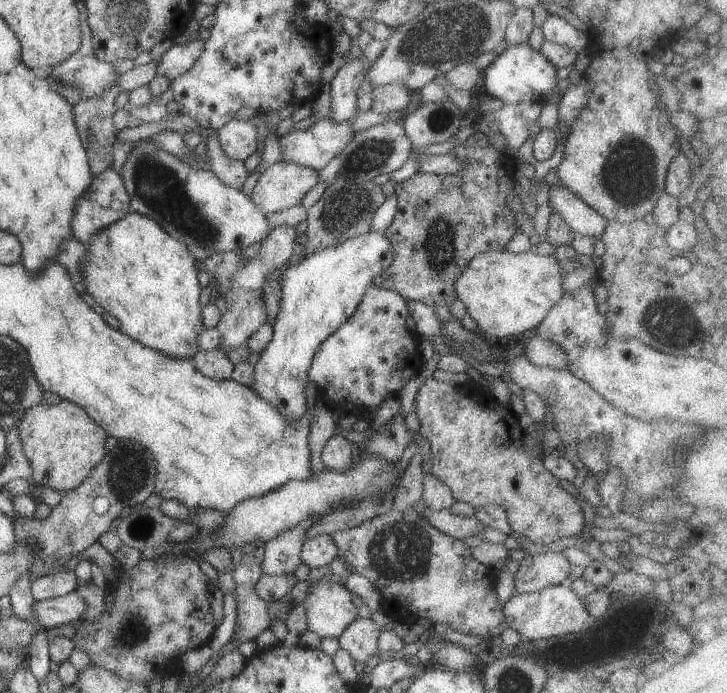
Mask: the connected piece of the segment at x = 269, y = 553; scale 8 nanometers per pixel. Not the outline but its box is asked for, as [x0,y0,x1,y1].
[262,518,317,575]

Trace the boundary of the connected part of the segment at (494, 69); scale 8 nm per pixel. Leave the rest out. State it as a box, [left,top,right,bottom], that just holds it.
[480,42,558,103]

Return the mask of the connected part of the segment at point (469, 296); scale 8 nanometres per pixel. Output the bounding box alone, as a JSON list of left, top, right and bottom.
[454,249,565,342]

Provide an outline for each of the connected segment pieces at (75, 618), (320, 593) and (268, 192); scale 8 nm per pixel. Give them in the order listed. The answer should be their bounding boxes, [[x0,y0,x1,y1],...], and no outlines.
[[34,590,86,630],[301,580,359,638],[250,160,320,214]]

